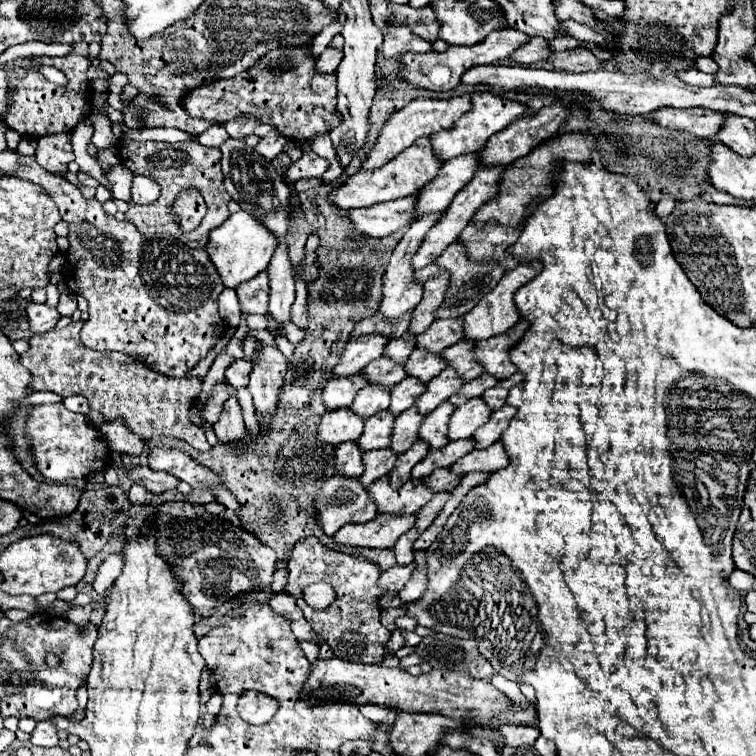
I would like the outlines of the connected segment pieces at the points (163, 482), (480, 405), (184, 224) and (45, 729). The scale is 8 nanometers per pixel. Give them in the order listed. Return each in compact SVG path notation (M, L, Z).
M135 466L133 470L127 472L129 480L135 484L143 486L154 495L160 495L163 492L175 489L179 480L175 476L165 472L153 470L149 466Z
M471 398L467 404L459 406L449 420L449 436L451 440L471 438L479 426L483 426L491 416L491 408L483 402L483 398Z
M187 190L173 204L173 214L177 214L181 218L181 230L185 230L185 232L195 230L199 226L201 218L205 216L205 212L207 212L205 200L197 194L197 190Z
M45 720L45 722L39 722L35 732L31 734L31 744L35 746L45 746L45 748L51 748L51 746L57 746L59 744L59 738L57 738L57 728L51 720Z

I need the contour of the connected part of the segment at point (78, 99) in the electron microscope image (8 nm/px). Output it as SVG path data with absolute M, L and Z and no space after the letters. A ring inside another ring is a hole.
M79 46L75 48L73 54L69 56L61 56L61 58L49 58L49 56L41 56L41 58L17 58L9 64L3 64L3 68L7 70L7 80L11 82L11 78L15 78L15 68L25 68L27 74L21 80L15 80L11 84L11 106L5 114L5 122L11 130L19 132L21 136L31 136L31 138L41 138L43 134L59 134L59 132L67 132L71 130L79 120L83 120L89 112L91 112L91 86L87 80L87 68L89 68L89 58L81 54ZM37 66L53 66L57 70L61 70L67 76L67 86L57 86L53 82L47 82L41 74L35 74L33 68Z

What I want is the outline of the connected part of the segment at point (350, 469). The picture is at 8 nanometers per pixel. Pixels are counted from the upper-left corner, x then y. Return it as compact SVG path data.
M343 442L335 452L335 468L345 476L363 474L363 450L355 442Z

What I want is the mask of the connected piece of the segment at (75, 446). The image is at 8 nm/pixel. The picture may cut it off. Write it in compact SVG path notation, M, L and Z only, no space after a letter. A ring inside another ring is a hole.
M63 404L33 406L27 418L25 436L37 472L53 484L63 484L73 478L85 478L91 472L103 470L109 462L107 444L99 438L99 432L89 424L85 414L69 412Z

